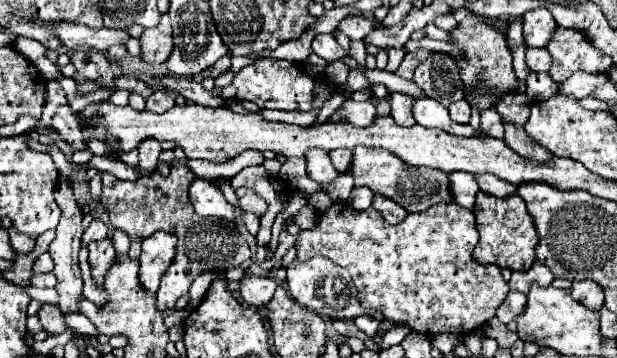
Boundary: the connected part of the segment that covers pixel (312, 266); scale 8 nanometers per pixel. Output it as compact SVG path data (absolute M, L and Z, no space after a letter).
M296 259L286 267L286 271L288 291L300 305L318 311L320 315L328 315L330 319L354 319L356 315L364 313L360 303L356 303L356 287L352 283L352 277L348 271L344 271L344 267L336 267L330 259L310 259L306 263L300 263Z

